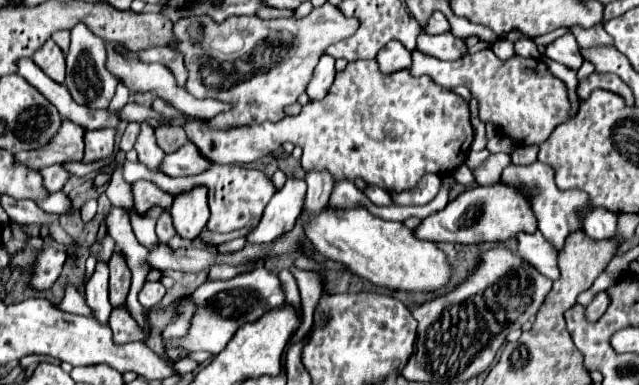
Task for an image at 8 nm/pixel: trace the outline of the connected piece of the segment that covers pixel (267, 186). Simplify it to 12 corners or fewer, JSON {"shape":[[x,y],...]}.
{"shape":[[124,163],[126,183],[154,181],[184,193],[208,187],[208,229],[256,227],[276,193],[272,179],[240,165],[168,177]]}

